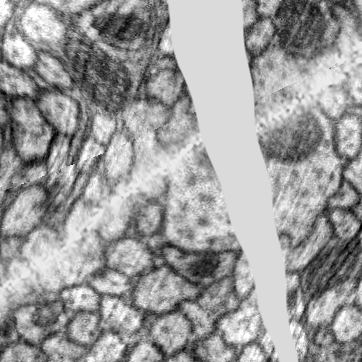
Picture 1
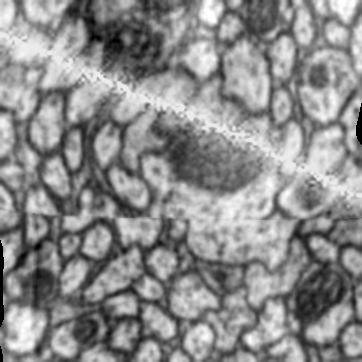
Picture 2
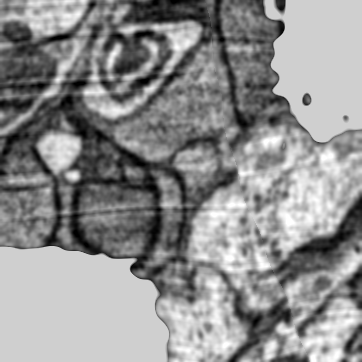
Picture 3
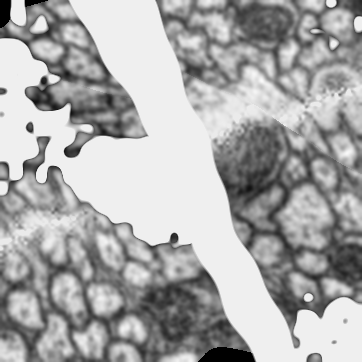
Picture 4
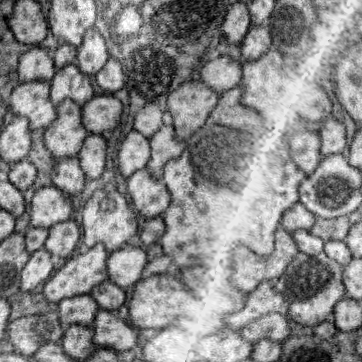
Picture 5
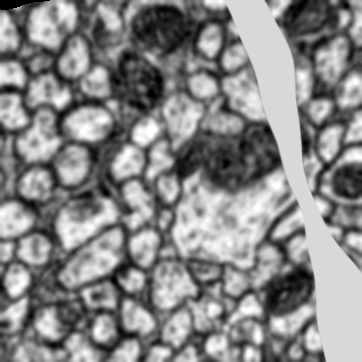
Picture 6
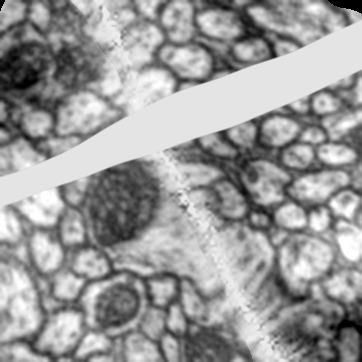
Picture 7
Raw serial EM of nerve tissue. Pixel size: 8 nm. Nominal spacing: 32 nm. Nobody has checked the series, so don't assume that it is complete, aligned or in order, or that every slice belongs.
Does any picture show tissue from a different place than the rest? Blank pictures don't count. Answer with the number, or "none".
3

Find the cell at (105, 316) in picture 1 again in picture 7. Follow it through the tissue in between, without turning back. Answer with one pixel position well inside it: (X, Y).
(351, 240)

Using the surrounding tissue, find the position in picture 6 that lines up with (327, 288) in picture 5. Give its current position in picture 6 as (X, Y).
(302, 305)

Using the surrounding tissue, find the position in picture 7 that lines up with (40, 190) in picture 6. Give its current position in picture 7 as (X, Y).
(246, 139)

